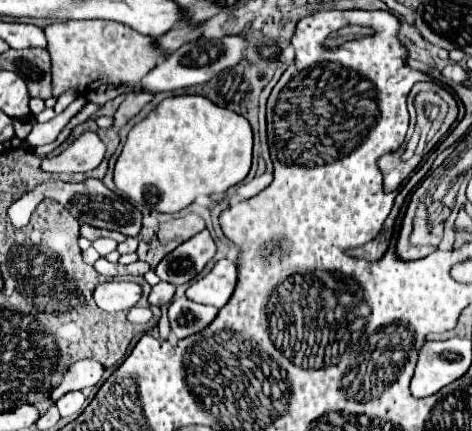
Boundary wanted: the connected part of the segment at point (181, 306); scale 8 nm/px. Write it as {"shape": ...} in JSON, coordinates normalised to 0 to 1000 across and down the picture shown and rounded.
{"shape":[[[396,689],[371,694],[358,708],[358,745],[362,745],[362,763],[367,773],[388,787],[400,782],[417,768],[426,768],[430,759],[439,759],[464,717],[443,712],[443,708],[422,708]]]}

